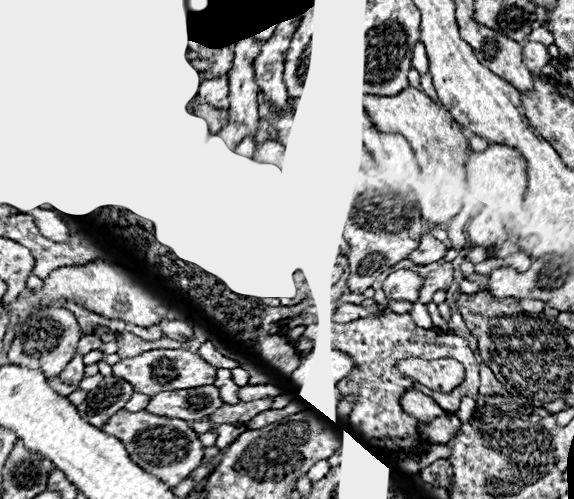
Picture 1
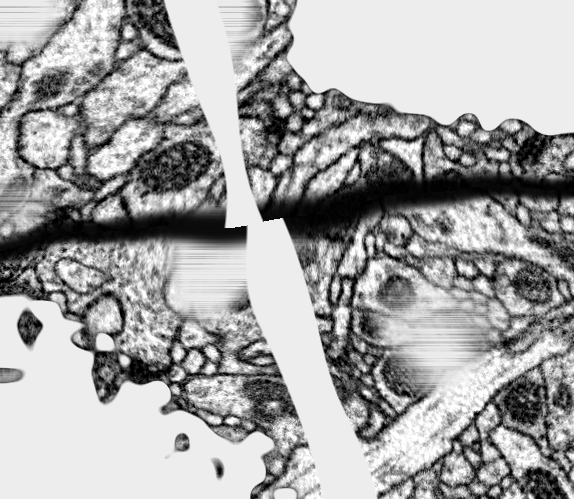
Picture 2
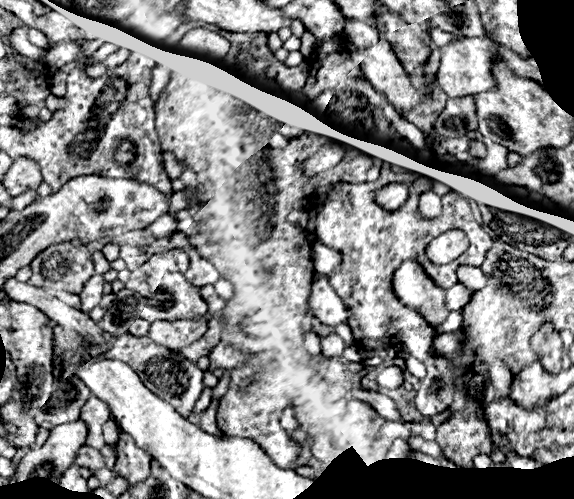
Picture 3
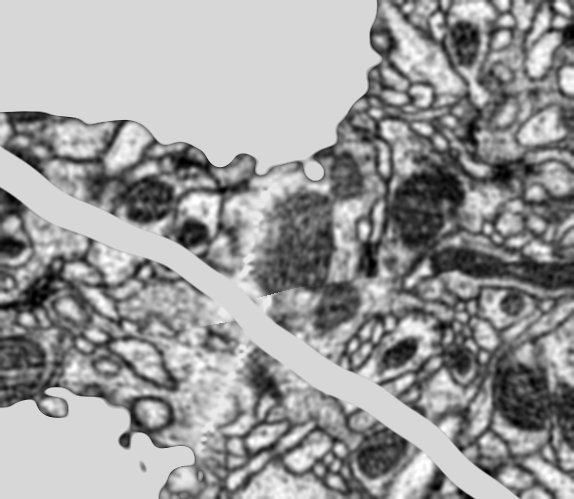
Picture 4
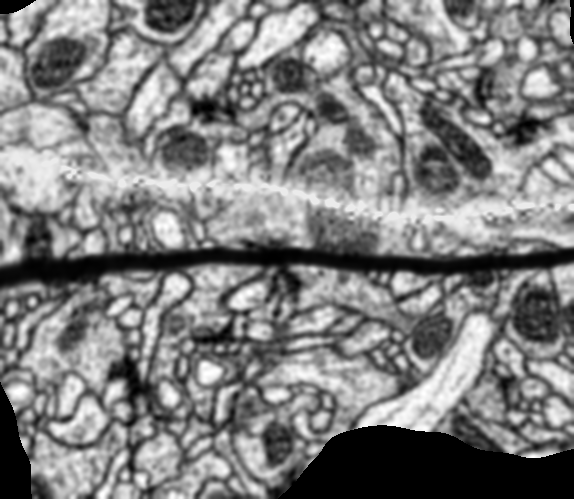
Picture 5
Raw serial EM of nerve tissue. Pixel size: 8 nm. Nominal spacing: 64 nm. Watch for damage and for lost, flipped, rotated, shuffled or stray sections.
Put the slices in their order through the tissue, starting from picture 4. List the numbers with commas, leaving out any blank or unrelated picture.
4, 5, 3, 2, 1

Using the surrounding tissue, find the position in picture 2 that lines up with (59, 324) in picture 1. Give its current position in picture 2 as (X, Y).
(514, 271)

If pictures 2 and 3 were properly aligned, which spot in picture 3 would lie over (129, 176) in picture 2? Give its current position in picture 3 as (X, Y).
(391, 120)

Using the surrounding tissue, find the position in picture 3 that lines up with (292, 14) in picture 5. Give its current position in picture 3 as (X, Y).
(229, 0)

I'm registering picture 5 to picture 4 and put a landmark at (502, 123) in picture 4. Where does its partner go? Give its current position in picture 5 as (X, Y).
(502, 79)

